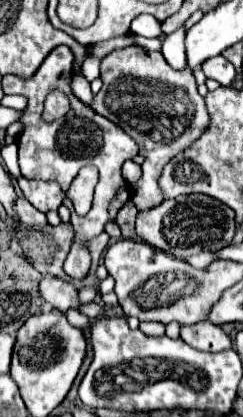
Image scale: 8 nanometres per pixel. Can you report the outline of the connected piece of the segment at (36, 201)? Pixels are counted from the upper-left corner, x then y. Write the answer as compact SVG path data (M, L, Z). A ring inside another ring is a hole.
M20 176L18 178L20 190L24 198L40 212L50 212L52 204L58 204L64 200L64 192L60 190L58 182L44 182L44 180L30 180Z

